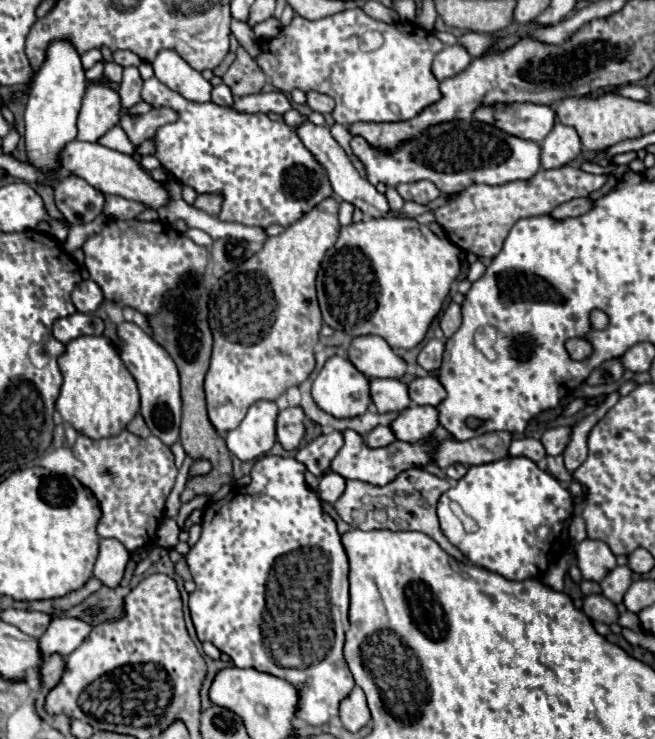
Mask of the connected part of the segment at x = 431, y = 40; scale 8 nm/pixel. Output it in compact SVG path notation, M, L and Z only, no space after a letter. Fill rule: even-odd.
M352 8L314 22L294 16L292 24L282 28L276 38L260 44L256 62L272 78L272 84L286 94L298 88L332 96L336 100L332 112L336 124L404 122L440 100L440 82L432 76L430 66L436 50L442 48L444 44L432 32L412 22L384 24L372 20L360 8ZM372 30L384 36L384 44L378 50L364 52L360 38Z

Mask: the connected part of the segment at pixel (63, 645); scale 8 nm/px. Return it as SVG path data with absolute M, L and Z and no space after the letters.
M52 618L48 630L40 638L40 650L44 658L54 652L68 656L86 640L90 632L92 624L82 618Z

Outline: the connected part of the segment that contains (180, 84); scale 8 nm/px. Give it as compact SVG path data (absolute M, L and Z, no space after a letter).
M172 50L158 52L156 60L152 62L154 76L164 82L174 92L182 94L186 100L192 102L208 102L212 84L202 78L200 72L188 66L186 60L182 60Z

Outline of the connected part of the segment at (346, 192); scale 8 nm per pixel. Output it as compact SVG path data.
M288 110L286 114L283 115L283 120L286 120L288 126L294 126L300 140L304 142L304 146L312 152L312 156L322 164L322 168L326 170L328 174L328 180L334 188L334 194L340 198L340 200L346 200L350 202L352 206L356 206L358 210L362 210L364 216L370 216L370 218L386 218L390 216L390 208L388 208L388 200L384 194L380 194L368 180L360 178L360 174L356 172L356 168L352 166L352 162L348 160L346 152L342 150L342 146L332 138L330 134L330 128L328 126L316 126L316 124L310 124L306 122L306 118L302 114L298 114L298 110Z

